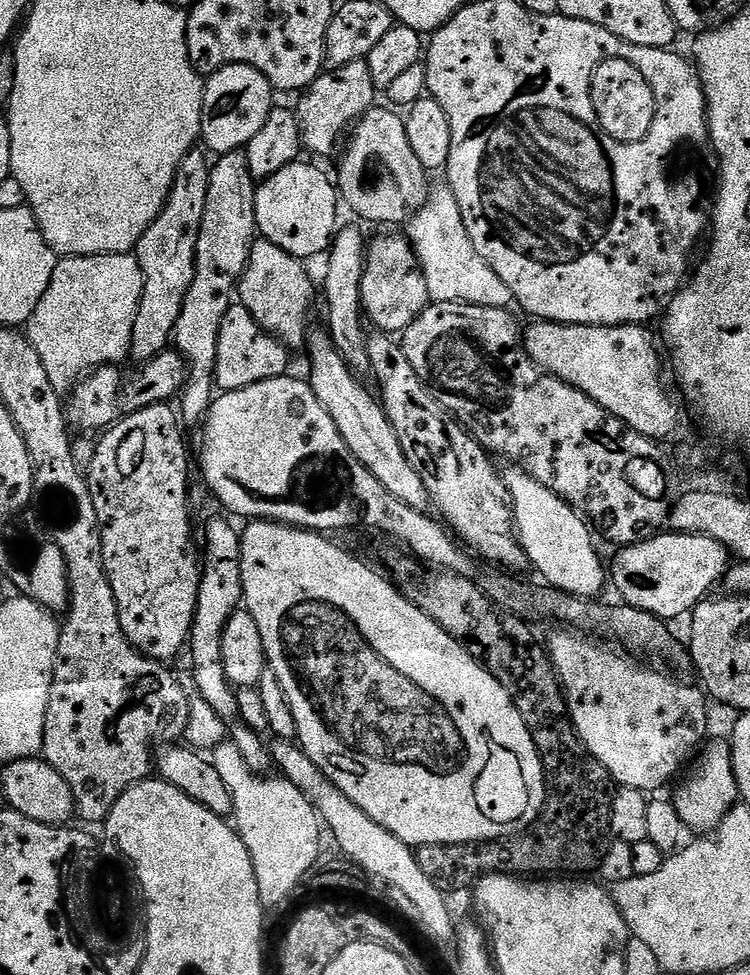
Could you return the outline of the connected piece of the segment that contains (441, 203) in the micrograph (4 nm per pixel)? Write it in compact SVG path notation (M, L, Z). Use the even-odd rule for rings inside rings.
M433 187L429 191L422 210L418 210L416 217L406 225L406 239L416 251L416 260L424 272L429 301L491 308L508 308L513 303L510 286L506 286L506 282L494 274L478 250L474 250L474 242L470 242L470 234L466 234L462 210L458 210L451 188Z

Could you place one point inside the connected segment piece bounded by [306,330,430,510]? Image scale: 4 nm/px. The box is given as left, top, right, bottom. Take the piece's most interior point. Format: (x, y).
(360, 417)

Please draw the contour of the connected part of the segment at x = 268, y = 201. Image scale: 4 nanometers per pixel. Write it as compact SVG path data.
M284 162L273 176L268 176L256 189L256 227L265 240L274 242L286 254L297 256L299 260L311 261L311 256L323 257L332 247L332 241L338 231L335 210L338 201L338 188L333 177L320 168L305 162Z

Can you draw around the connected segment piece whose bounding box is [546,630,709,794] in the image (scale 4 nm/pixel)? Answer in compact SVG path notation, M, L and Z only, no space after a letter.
M556 630L546 640L546 651L552 660L552 667L556 669L560 687L564 690L568 717L572 719L578 738L584 743L585 750L608 771L619 787L636 788L645 794L655 793L652 791L662 787L685 763L684 768L693 759L697 749L705 743L709 701L695 683L683 684L664 672L643 668L642 665L635 664L640 662L621 654L615 647L585 638L581 633L571 630Z

